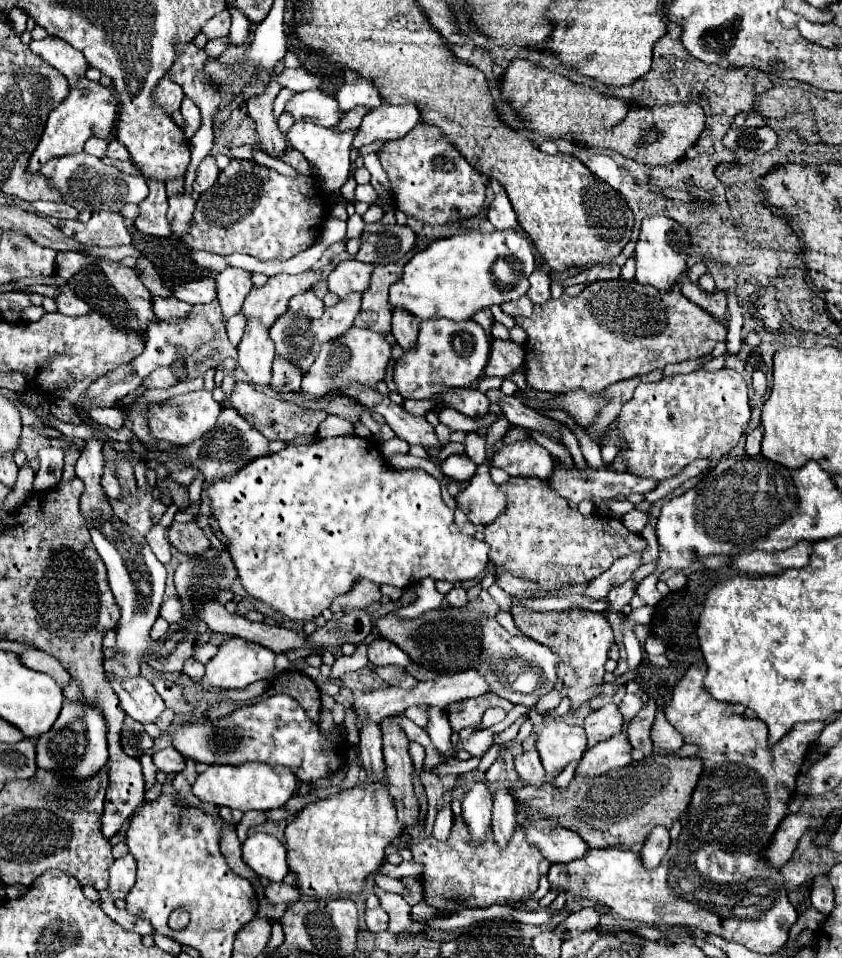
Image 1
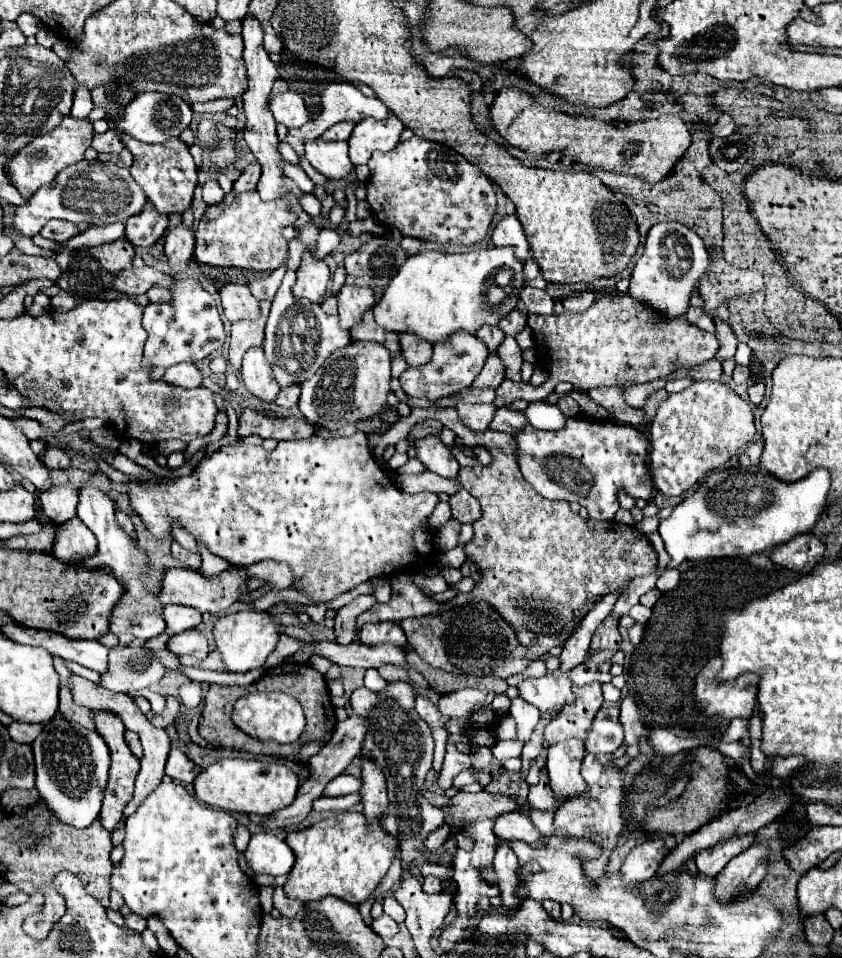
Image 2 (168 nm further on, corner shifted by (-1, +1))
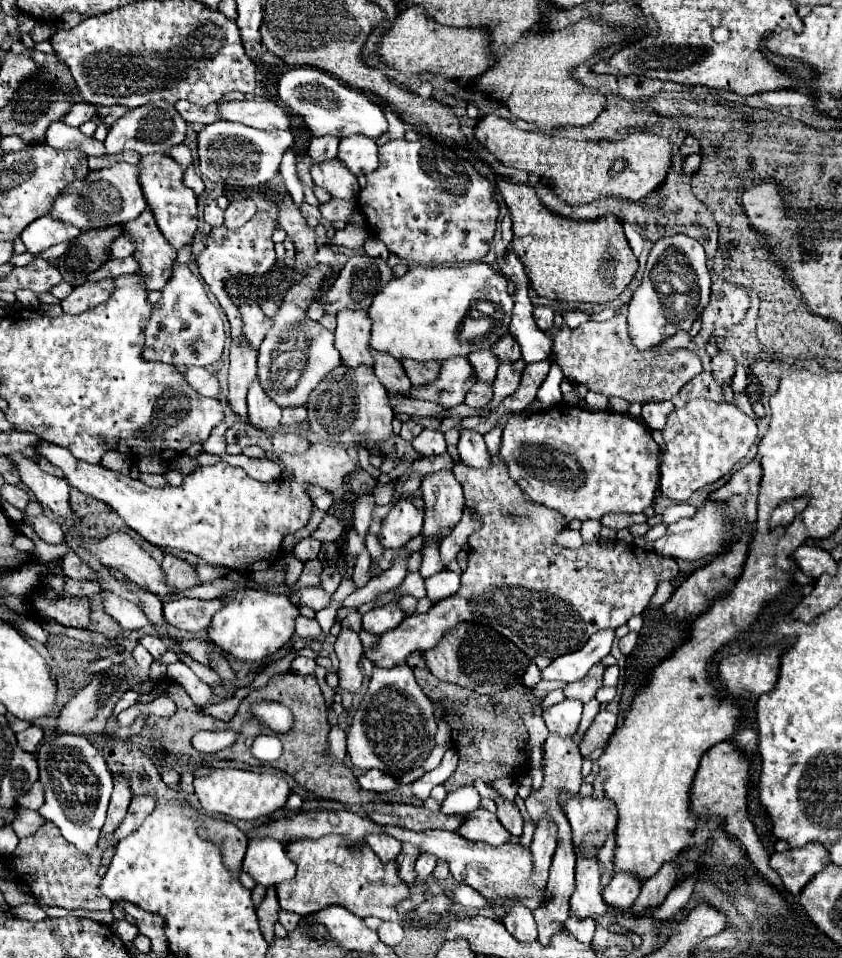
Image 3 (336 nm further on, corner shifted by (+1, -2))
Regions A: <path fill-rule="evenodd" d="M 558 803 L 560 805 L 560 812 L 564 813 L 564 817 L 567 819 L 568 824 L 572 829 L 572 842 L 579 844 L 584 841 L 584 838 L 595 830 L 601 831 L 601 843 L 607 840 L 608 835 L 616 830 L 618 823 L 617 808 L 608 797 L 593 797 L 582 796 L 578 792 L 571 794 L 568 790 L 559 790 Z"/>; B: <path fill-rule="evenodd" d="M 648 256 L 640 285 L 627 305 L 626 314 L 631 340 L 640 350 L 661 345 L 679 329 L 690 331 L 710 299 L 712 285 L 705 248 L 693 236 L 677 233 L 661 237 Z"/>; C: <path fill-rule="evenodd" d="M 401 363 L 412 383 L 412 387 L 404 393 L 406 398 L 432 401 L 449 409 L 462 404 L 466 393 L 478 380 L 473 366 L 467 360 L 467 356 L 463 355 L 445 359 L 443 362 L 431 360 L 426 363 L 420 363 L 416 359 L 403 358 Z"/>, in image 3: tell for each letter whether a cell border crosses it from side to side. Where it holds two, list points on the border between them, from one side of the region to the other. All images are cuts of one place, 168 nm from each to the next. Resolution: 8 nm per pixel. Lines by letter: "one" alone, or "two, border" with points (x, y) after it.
A: one
B: one
C: two, border (440, 362), (438, 373), (432, 380), (424, 384), (412, 386)

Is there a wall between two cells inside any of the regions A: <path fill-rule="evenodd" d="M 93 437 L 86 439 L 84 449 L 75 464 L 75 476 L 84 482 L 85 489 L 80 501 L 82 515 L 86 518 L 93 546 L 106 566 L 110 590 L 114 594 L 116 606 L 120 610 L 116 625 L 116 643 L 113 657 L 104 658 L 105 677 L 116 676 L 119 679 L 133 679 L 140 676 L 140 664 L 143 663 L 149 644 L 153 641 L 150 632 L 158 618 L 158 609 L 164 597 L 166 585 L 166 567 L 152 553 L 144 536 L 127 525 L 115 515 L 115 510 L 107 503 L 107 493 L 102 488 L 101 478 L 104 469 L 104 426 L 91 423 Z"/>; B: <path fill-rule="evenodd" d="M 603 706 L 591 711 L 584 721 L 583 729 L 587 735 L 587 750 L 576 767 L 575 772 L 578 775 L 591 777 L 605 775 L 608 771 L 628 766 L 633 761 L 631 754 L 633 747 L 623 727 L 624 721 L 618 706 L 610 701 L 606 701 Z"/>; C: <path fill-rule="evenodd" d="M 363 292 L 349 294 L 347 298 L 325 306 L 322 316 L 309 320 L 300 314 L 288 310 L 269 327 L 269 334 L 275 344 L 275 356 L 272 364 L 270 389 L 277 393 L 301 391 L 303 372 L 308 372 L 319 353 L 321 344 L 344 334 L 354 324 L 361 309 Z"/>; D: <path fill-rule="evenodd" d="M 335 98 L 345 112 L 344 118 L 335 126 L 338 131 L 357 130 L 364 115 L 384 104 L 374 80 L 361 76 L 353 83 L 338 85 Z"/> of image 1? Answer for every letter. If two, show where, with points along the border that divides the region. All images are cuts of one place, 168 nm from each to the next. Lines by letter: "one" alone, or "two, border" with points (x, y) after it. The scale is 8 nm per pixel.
A: one
B: two, border (623, 729), (605, 740), (587, 748)
C: two, border (275, 354), (277, 353), (287, 358), (303, 371)
D: two, border (371, 109), (367, 105), (357, 105), (345, 112)

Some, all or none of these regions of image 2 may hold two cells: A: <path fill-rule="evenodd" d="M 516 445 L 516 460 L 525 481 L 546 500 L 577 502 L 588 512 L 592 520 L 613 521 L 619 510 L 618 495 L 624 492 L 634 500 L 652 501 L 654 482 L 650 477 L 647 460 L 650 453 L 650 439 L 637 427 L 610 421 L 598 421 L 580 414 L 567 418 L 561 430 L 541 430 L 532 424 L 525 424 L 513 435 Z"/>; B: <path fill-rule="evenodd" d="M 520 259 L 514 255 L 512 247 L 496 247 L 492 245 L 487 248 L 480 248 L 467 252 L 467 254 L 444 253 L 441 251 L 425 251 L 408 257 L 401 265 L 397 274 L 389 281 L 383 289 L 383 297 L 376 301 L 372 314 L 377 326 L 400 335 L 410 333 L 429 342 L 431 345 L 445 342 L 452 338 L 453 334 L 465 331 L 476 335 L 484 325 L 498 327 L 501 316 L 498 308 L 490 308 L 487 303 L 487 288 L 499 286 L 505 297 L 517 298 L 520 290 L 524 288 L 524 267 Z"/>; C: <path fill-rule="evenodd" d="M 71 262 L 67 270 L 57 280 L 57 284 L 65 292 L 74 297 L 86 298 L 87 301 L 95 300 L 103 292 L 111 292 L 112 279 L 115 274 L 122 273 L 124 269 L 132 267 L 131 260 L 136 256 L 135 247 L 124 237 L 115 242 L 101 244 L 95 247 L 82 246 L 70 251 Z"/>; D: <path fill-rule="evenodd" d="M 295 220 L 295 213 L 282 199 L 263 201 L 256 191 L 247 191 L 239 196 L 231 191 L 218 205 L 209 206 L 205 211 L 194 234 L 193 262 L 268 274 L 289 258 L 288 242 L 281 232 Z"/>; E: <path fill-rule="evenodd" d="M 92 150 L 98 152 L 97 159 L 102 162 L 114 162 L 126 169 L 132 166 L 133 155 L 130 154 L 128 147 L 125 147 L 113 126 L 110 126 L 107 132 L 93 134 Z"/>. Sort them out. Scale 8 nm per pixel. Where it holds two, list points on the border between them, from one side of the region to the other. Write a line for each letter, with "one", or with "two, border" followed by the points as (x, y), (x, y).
A: one
B: one
C: one
D: one
E: two, border (126, 147), (118, 153), (98, 153)

